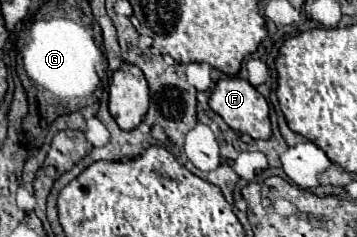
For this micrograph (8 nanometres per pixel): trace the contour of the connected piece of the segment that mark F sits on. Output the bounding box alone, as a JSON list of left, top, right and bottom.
[208,77,272,139]

